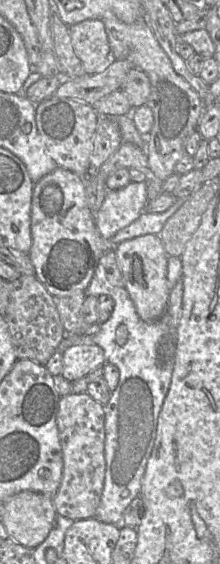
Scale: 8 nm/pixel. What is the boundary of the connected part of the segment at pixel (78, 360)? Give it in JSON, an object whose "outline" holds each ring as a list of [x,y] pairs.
{"outline":[[[75,345],[63,352],[62,376],[72,382],[84,378],[93,369],[104,366],[106,357],[103,349],[96,345]]]}

